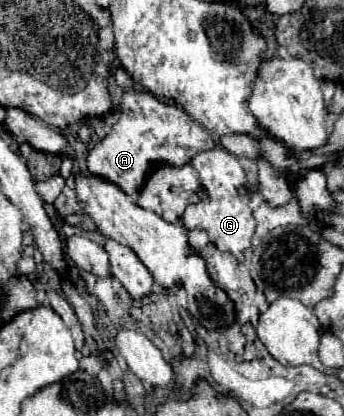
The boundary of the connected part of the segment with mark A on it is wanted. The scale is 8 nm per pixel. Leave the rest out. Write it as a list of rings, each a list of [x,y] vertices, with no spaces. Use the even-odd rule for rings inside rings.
[[[129,90],[121,98],[121,116],[117,124],[113,124],[111,132],[89,150],[87,174],[105,178],[135,198],[143,178],[147,176],[147,168],[151,170],[157,162],[167,162],[171,166],[187,164],[201,148],[201,136],[205,136],[203,130],[205,128],[191,120],[181,106],[161,102],[149,92]],[[165,144],[167,150],[161,150]]]

